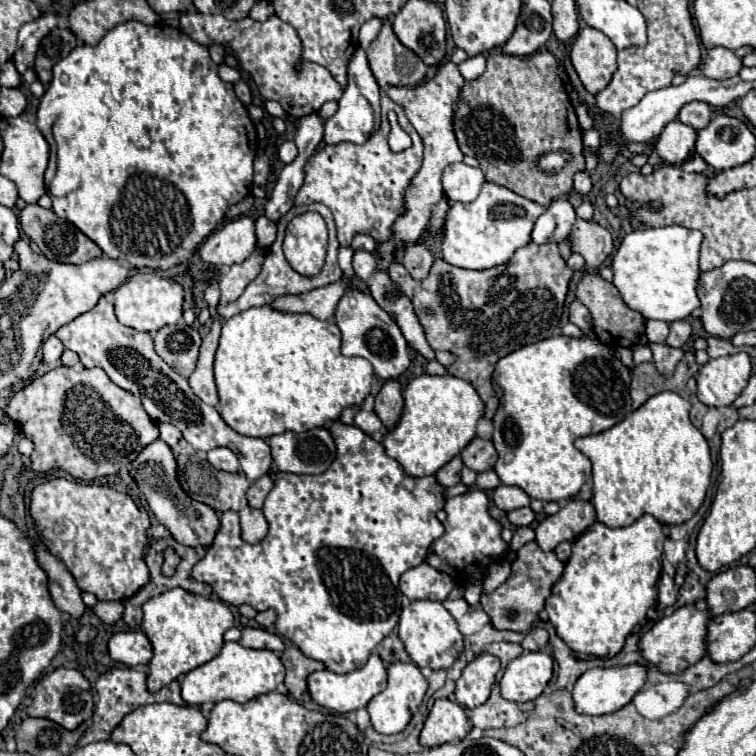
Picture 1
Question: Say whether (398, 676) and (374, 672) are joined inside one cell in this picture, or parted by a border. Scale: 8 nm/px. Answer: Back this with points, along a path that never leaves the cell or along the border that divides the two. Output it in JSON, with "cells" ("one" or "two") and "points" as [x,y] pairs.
{"cells":"two","points":[[366,708],[371,698],[383,692],[387,687],[387,669]]}

